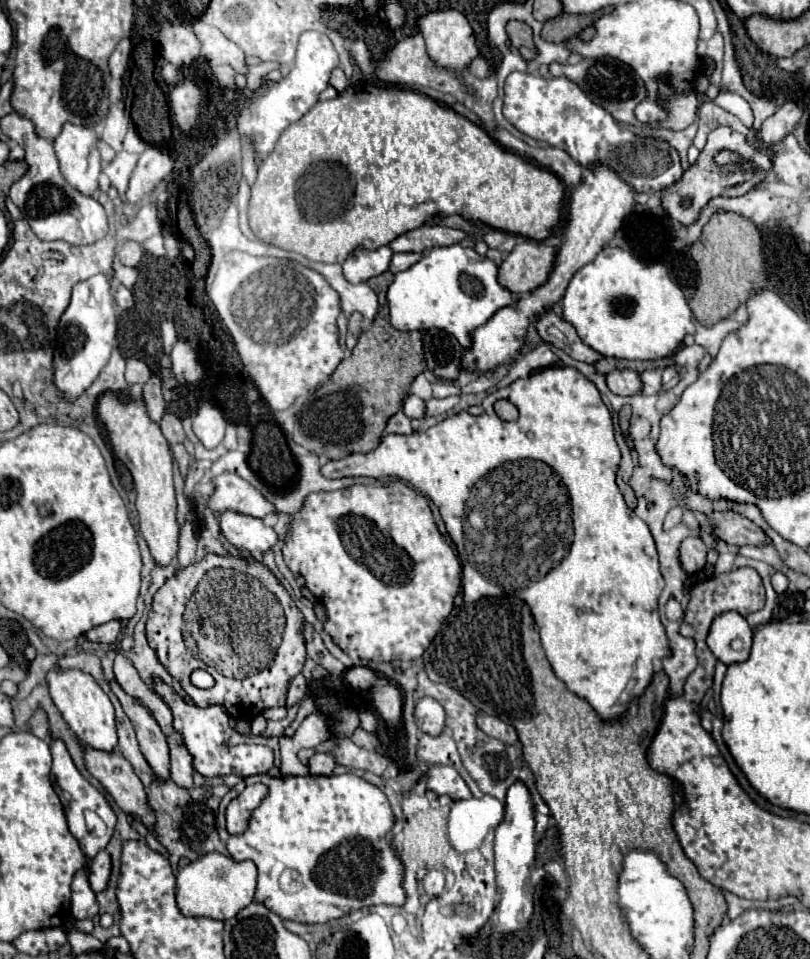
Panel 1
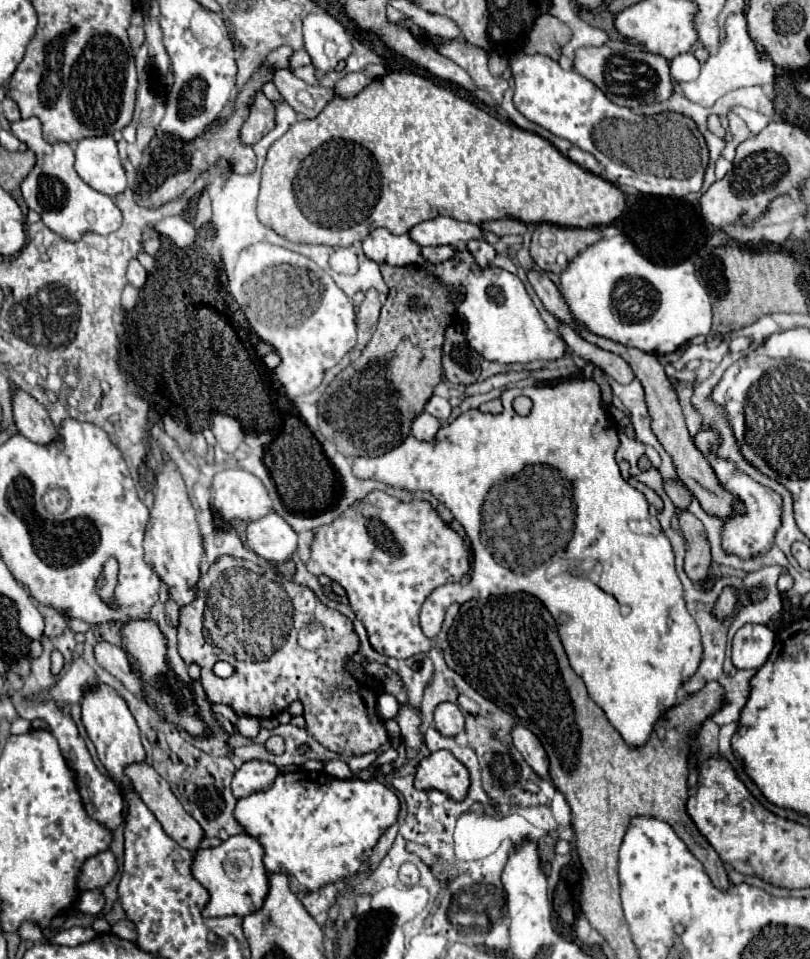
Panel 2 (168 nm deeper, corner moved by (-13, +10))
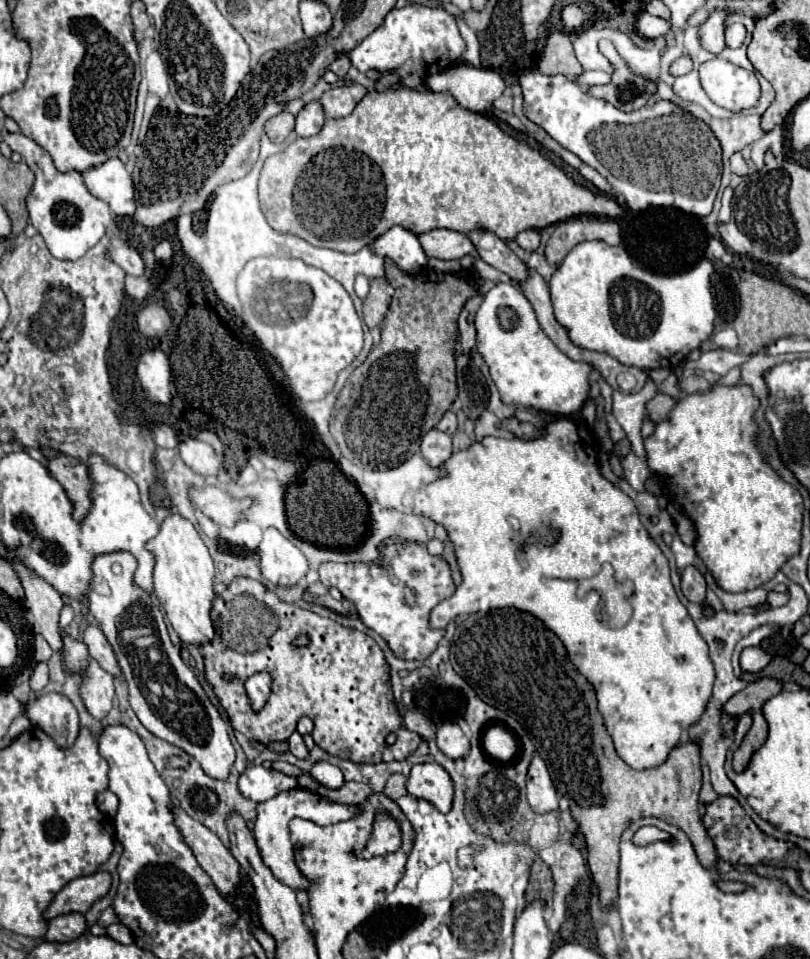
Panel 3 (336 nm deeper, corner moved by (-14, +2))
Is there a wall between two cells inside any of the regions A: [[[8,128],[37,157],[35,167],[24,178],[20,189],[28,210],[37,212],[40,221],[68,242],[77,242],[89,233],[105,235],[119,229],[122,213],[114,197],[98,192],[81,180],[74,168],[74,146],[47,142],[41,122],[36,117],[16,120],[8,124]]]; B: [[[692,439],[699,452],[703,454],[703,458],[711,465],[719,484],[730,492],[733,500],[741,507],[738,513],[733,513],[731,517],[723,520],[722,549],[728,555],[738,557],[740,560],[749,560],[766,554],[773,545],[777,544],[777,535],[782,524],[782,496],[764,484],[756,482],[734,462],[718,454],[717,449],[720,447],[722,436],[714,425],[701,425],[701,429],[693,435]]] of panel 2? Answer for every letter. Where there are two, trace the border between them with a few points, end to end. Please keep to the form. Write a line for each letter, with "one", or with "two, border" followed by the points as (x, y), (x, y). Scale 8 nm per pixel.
A: one
B: one

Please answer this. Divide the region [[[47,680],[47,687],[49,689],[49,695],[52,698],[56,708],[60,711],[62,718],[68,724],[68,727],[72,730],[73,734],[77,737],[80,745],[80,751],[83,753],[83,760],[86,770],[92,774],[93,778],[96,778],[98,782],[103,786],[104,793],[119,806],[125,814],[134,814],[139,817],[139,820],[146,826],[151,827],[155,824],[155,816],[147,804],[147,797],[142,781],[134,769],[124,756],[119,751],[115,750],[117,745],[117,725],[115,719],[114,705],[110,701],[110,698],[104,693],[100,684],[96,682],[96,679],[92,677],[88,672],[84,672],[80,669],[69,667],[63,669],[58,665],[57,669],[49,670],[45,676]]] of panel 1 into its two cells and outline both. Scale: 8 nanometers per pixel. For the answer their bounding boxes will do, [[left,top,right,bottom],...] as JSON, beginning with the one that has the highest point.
[[45,667,117,751],[80,745,155,827]]

